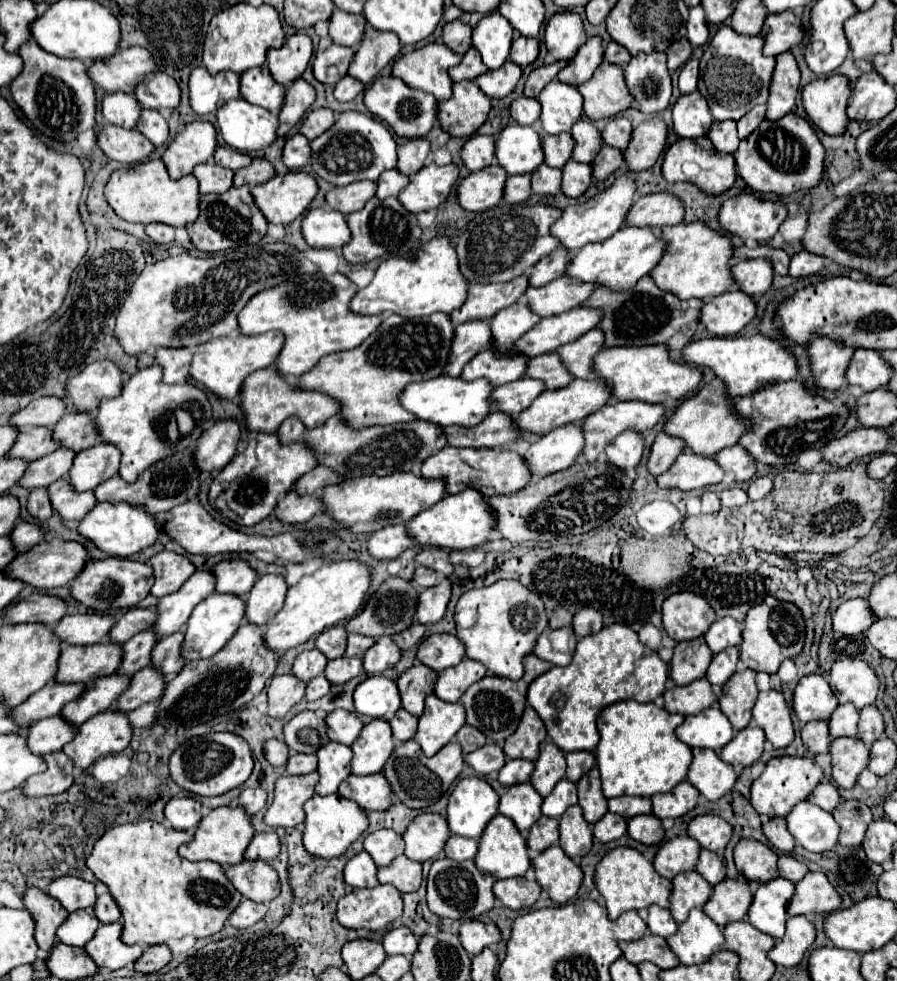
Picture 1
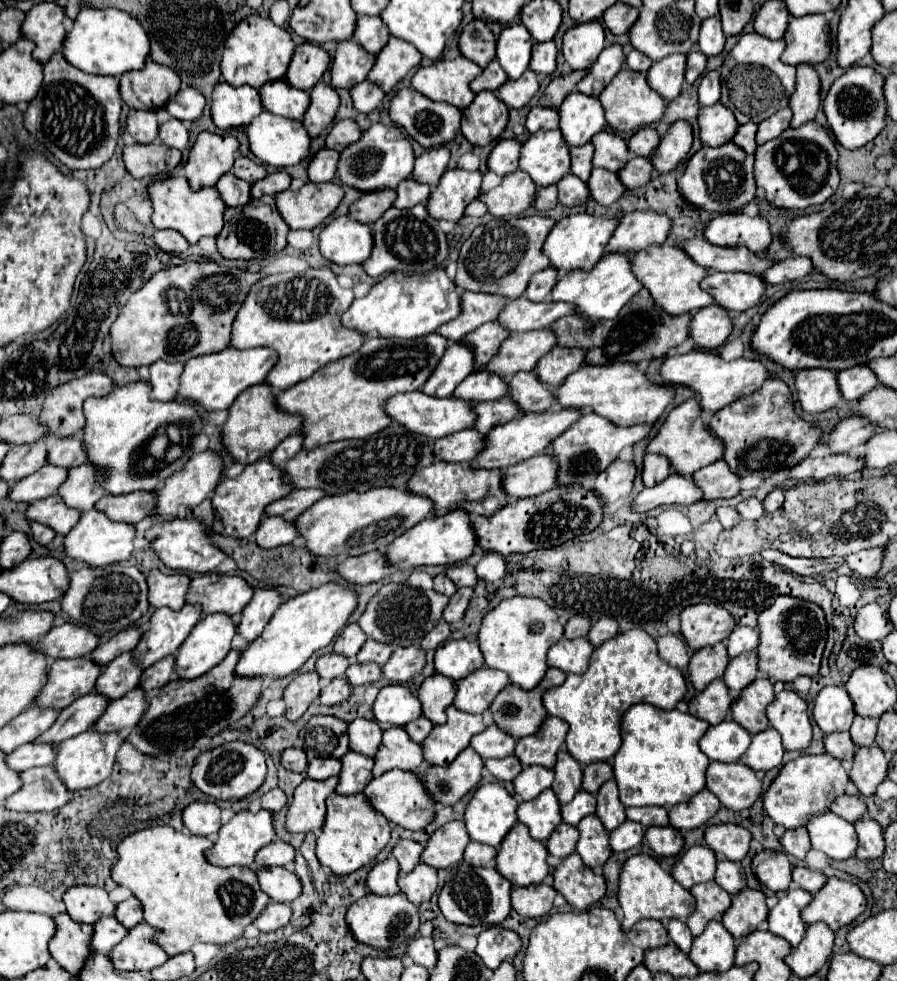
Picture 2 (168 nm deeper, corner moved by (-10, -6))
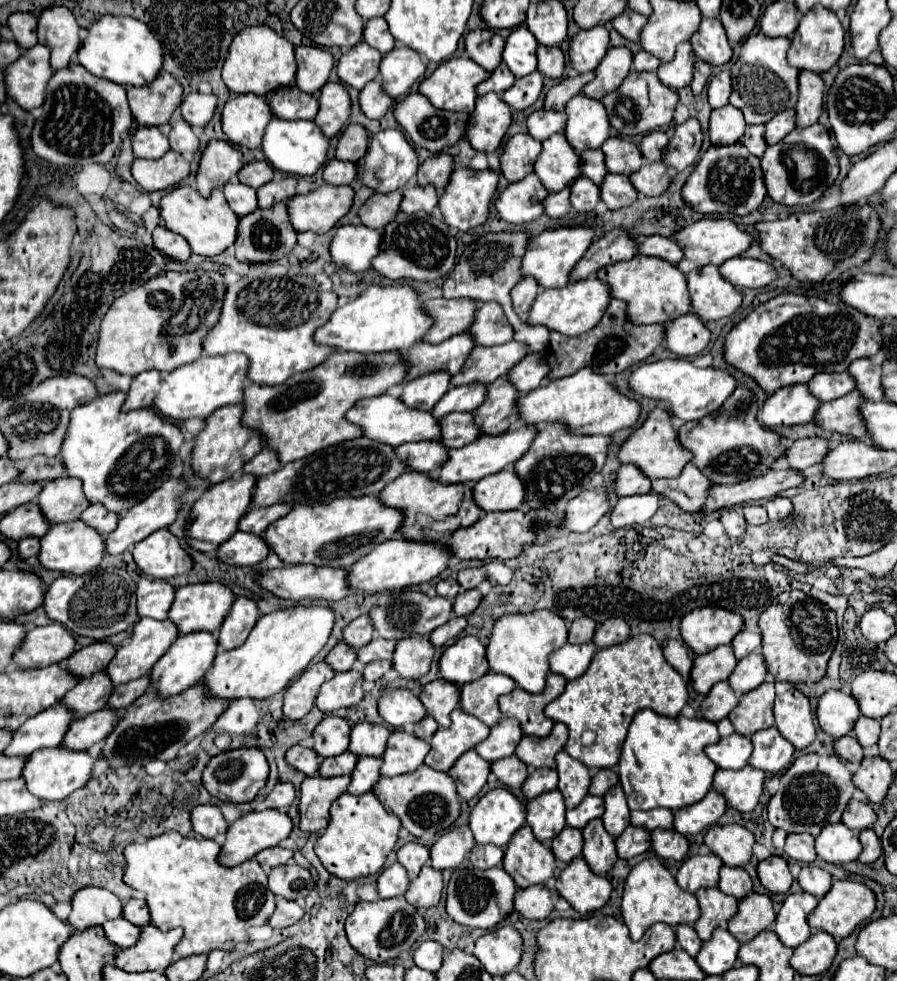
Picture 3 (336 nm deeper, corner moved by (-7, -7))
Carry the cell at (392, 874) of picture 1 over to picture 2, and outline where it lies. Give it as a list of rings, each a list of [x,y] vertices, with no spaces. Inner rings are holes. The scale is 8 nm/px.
[[[420,862],[410,874],[398,878],[398,886],[408,896],[408,900],[418,906],[430,900],[430,896],[434,894],[438,886],[438,876],[432,866],[426,866]]]

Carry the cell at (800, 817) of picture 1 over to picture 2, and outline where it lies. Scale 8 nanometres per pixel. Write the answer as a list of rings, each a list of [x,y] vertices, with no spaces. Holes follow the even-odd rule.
[[[832,812],[814,816],[806,824],[806,828],[808,828],[814,850],[824,852],[832,860],[846,860],[854,856],[856,846],[858,846],[854,826],[842,820],[840,816]]]

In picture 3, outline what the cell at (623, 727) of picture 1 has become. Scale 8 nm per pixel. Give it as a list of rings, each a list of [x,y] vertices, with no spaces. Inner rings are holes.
[[[651,709],[635,713],[619,761],[619,779],[627,795],[629,809],[681,809],[701,801],[713,783],[715,763],[705,755],[705,747],[721,737],[717,725],[707,719],[663,717]]]

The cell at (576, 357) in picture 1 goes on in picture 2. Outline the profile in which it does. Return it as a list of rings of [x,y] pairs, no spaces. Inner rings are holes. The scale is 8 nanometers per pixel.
[[[552,348],[536,366],[538,378],[544,380],[544,384],[550,384],[552,388],[558,388],[564,384],[566,376],[576,372],[586,360],[586,350],[582,348]]]

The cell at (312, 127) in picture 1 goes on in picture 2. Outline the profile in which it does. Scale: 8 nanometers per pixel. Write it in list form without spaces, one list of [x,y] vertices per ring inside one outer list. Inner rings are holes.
[[[338,120],[332,124],[332,128],[326,136],[326,148],[342,152],[342,148],[346,144],[358,140],[360,134],[362,134],[362,130],[358,128],[358,124],[354,120]]]

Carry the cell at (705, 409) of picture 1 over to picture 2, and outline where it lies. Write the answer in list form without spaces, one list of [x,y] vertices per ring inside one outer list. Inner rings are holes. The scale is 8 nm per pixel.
[[[690,398],[684,404],[676,406],[668,414],[664,426],[658,430],[658,434],[654,436],[654,440],[648,444],[648,452],[656,452],[656,454],[668,456],[670,462],[672,462],[672,466],[678,472],[686,474],[686,476],[690,476],[696,470],[700,470],[700,468],[704,468],[704,466],[720,460],[722,454],[724,454],[724,450],[726,450],[724,440],[720,440],[704,424],[704,420],[702,420],[702,406],[700,406],[700,402],[696,398]]]

